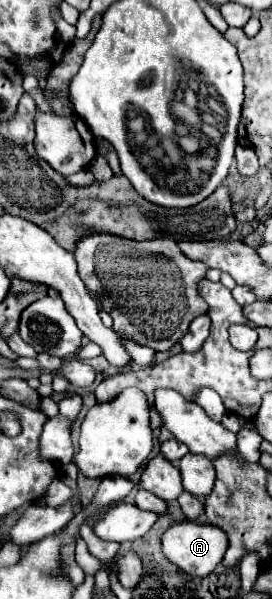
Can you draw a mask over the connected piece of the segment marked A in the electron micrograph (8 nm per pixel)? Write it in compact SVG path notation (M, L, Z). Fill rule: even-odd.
M185 521L185 523L173 525L163 535L163 553L165 553L165 557L171 563L175 563L179 569L183 569L187 575L193 575L193 577L209 575L221 563L221 559L227 551L227 545L229 545L229 539L227 539L225 531L215 527L215 525L209 525L209 523Z

